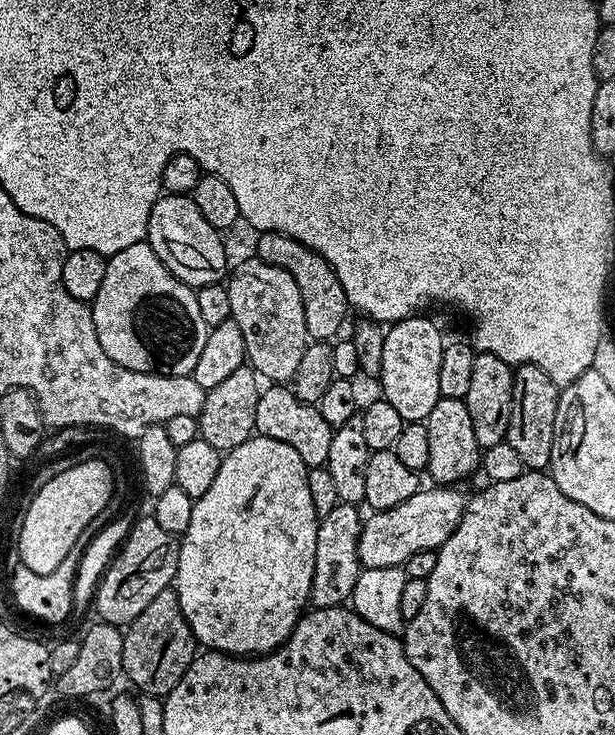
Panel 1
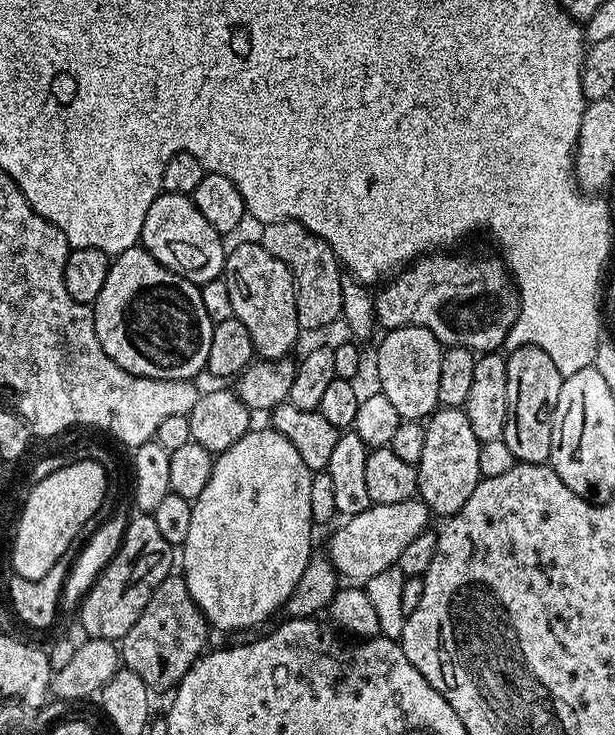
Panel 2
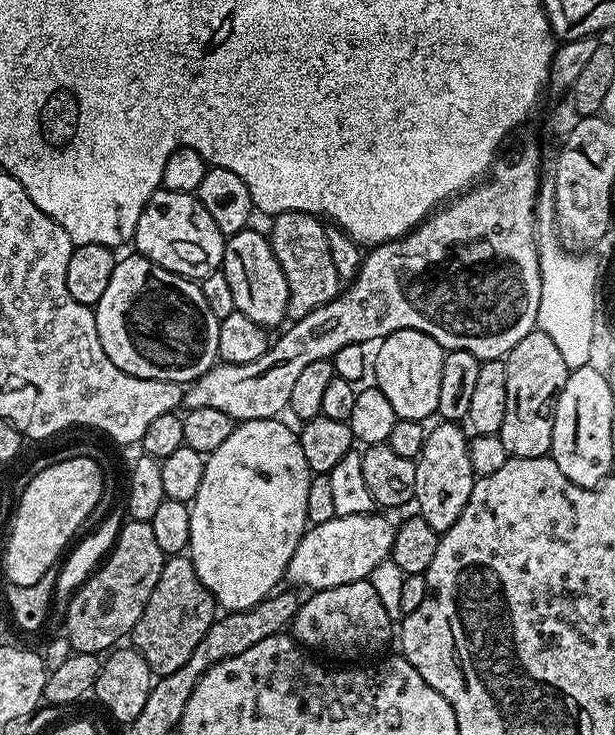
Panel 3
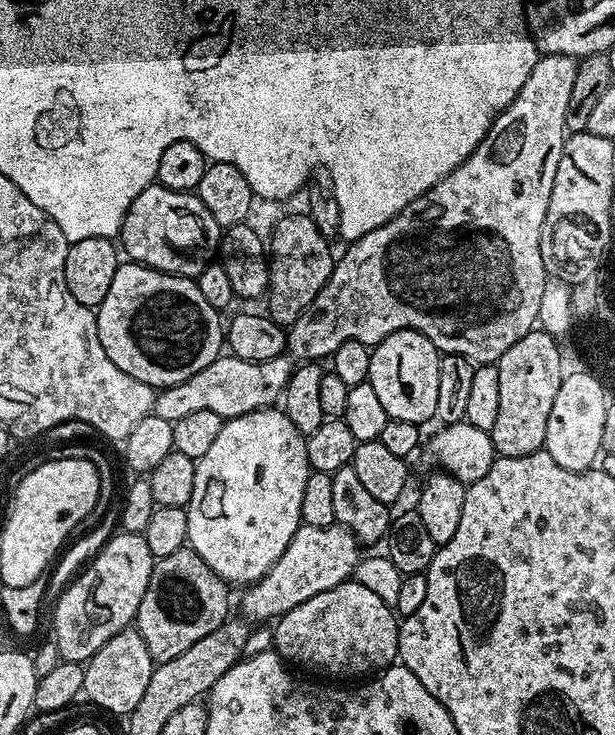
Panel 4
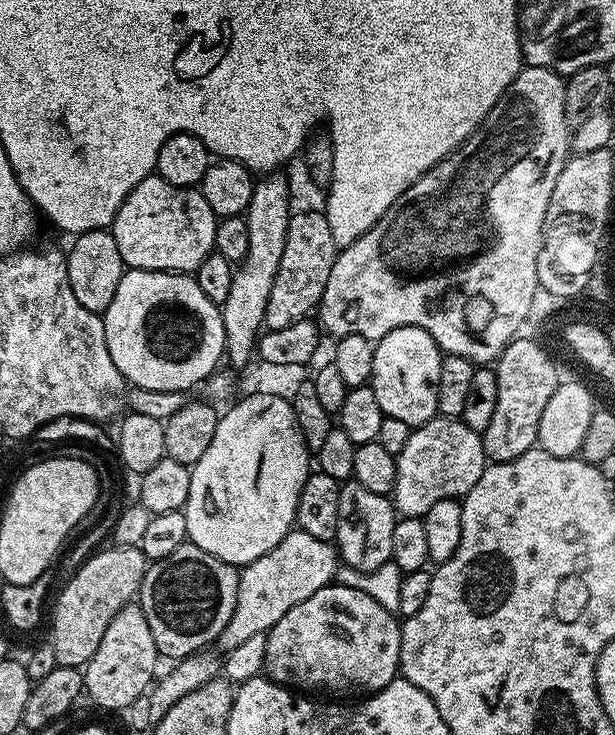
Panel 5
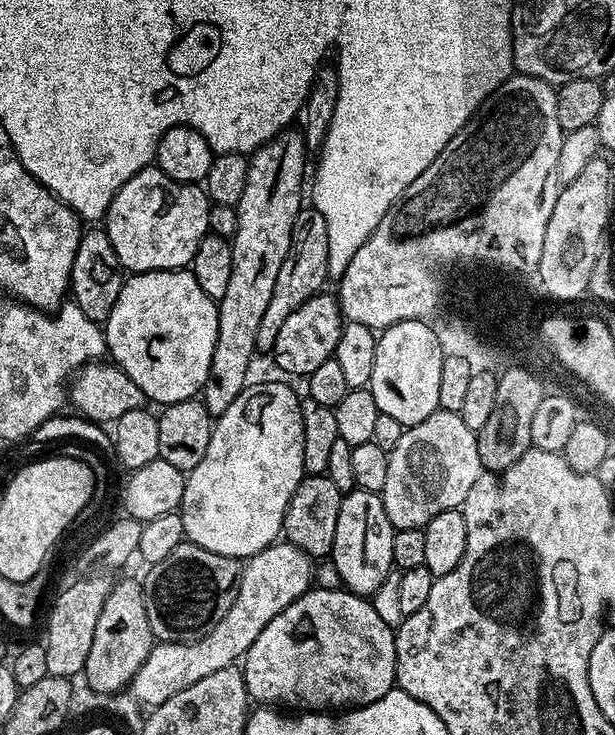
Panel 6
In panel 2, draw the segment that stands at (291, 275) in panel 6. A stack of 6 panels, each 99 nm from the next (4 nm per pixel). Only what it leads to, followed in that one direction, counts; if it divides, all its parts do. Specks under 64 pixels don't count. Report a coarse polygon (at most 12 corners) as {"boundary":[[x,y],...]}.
{"boundary":[[296,220],[270,222],[259,244],[292,272],[298,326],[341,319],[342,265]]}

